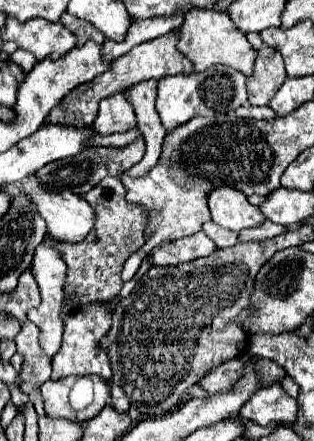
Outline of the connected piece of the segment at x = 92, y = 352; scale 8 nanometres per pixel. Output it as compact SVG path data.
M90 304L84 310L74 312L64 322L64 336L62 336L62 348L58 354L52 358L52 380L60 380L66 376L88 376L96 374L104 382L110 382L112 370L110 370L110 360L104 350L98 348L100 338L108 332L110 328L110 306L108 304Z

